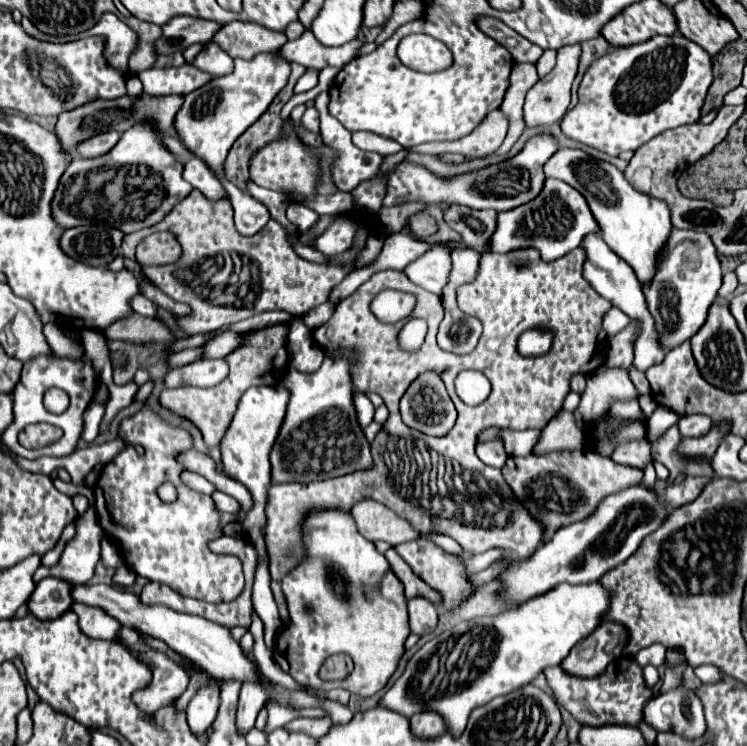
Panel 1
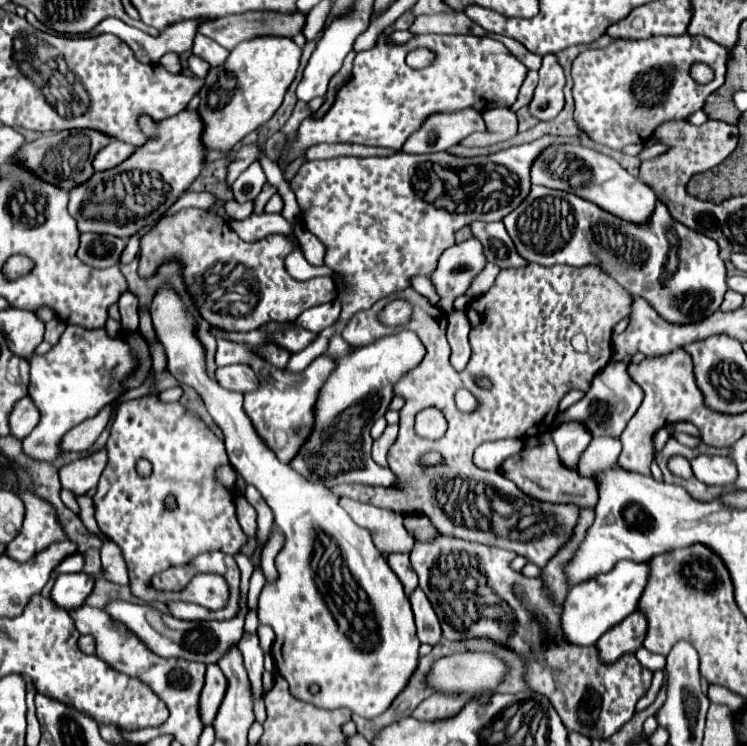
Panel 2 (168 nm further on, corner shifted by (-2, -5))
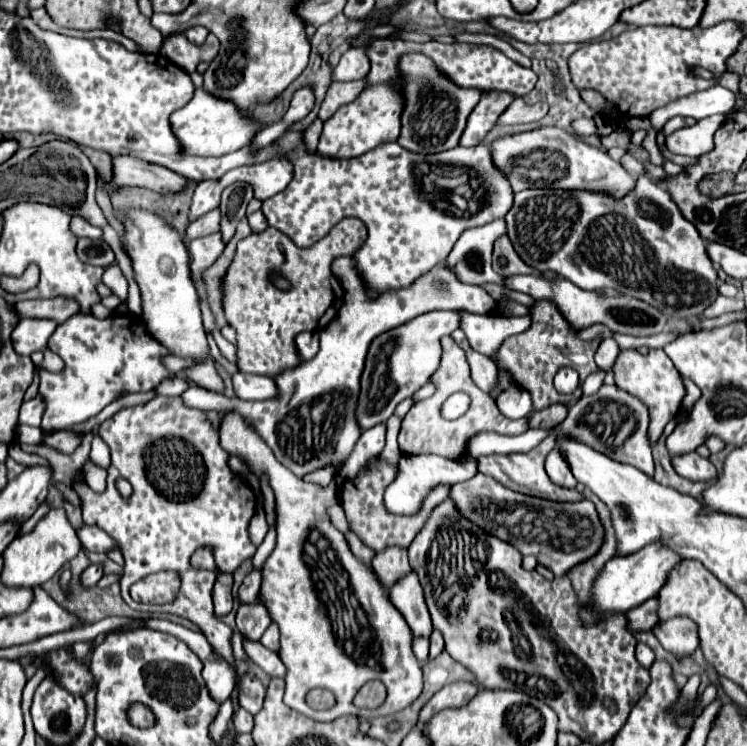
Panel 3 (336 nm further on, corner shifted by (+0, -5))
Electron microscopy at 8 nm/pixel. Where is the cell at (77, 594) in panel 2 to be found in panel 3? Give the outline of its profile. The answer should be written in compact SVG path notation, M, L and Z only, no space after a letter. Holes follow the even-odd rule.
M89 565L89 567L81 573L79 583L81 583L83 587L95 587L101 577L103 577L103 569L101 569L99 565Z

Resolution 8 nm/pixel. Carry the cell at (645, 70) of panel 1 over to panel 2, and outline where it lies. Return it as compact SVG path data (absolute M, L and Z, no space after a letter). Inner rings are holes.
M689 33L679 37L651 37L651 39L613 39L603 49L581 51L571 67L573 77L573 99L575 99L575 121L593 141L609 145L611 149L623 149L625 145L645 143L653 131L665 121L685 121L691 113L703 107L705 99L717 91L725 81L727 57L731 49L715 43L709 37L693 37ZM693 63L707 63L715 71L715 81L699 85L691 79L689 67Z

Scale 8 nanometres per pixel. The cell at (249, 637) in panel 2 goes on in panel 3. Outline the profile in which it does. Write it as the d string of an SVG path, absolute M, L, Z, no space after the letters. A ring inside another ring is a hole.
M255 601L253 605L241 605L237 611L237 629L243 635L243 639L259 641L265 629L271 625L271 619L267 615L267 609Z

